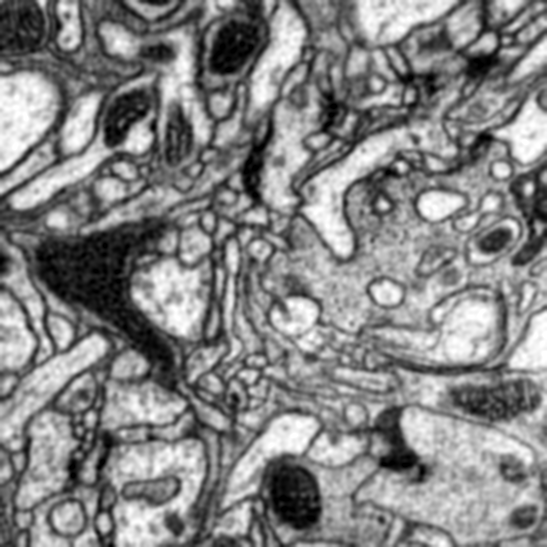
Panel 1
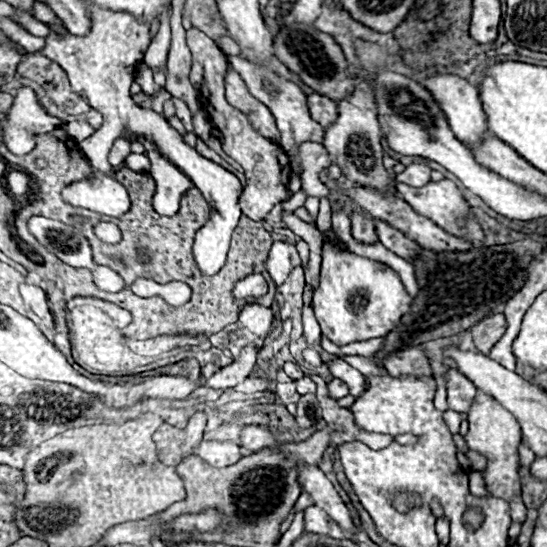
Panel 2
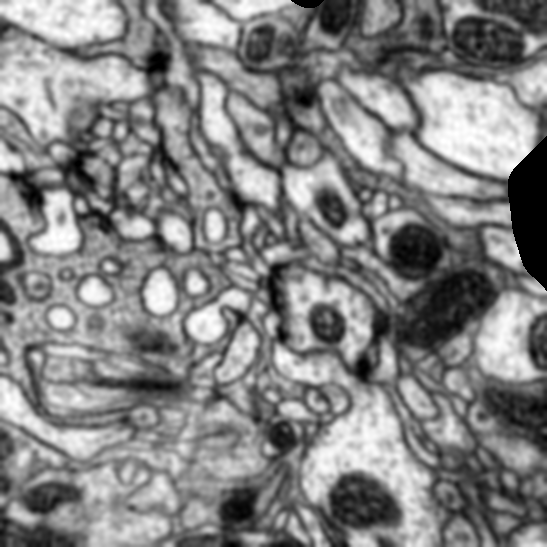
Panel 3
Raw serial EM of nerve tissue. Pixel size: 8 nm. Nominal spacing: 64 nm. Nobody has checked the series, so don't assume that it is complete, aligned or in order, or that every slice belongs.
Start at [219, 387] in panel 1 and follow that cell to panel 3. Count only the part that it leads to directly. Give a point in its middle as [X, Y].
[318, 405]

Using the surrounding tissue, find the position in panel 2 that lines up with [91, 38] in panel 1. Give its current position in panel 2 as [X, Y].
[461, 38]

